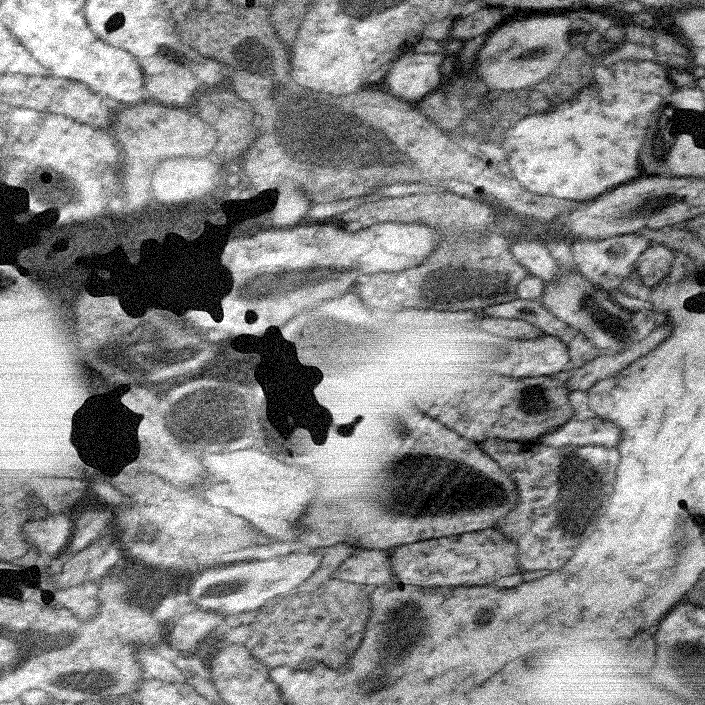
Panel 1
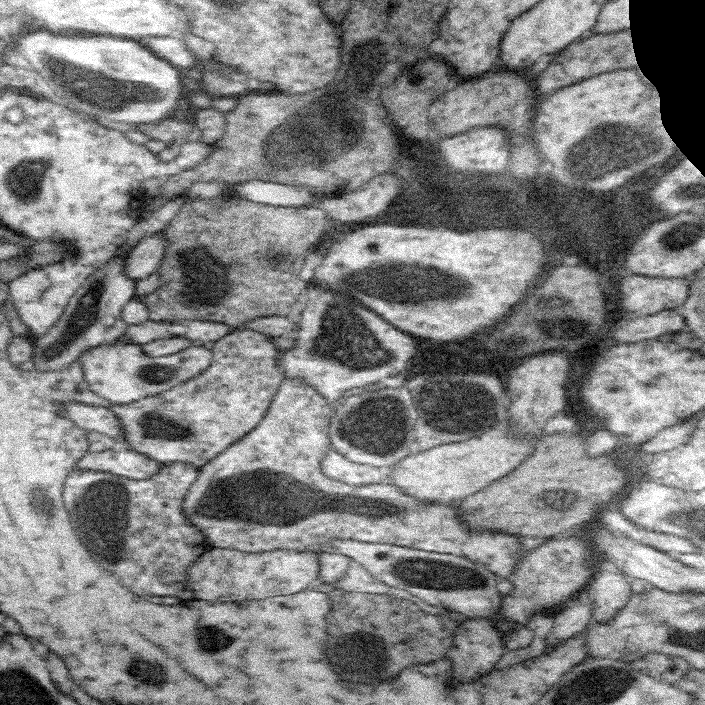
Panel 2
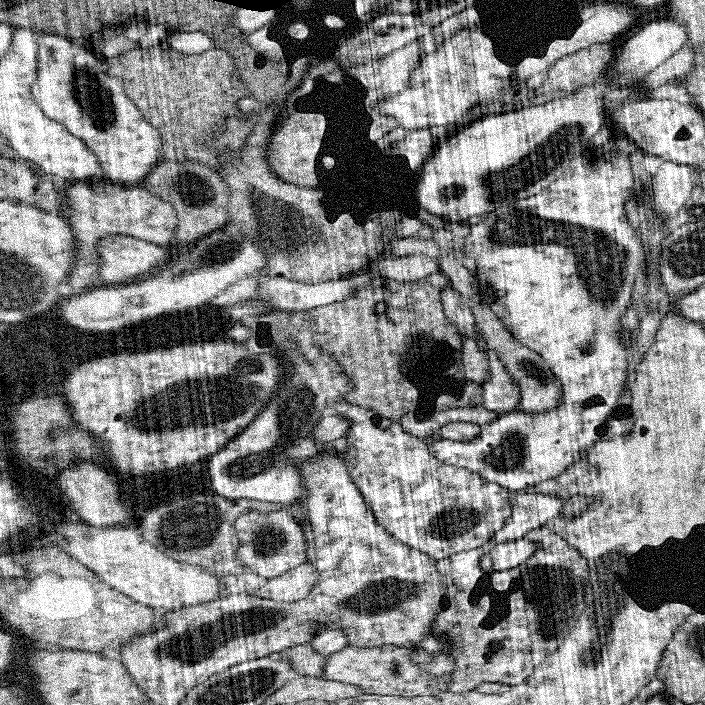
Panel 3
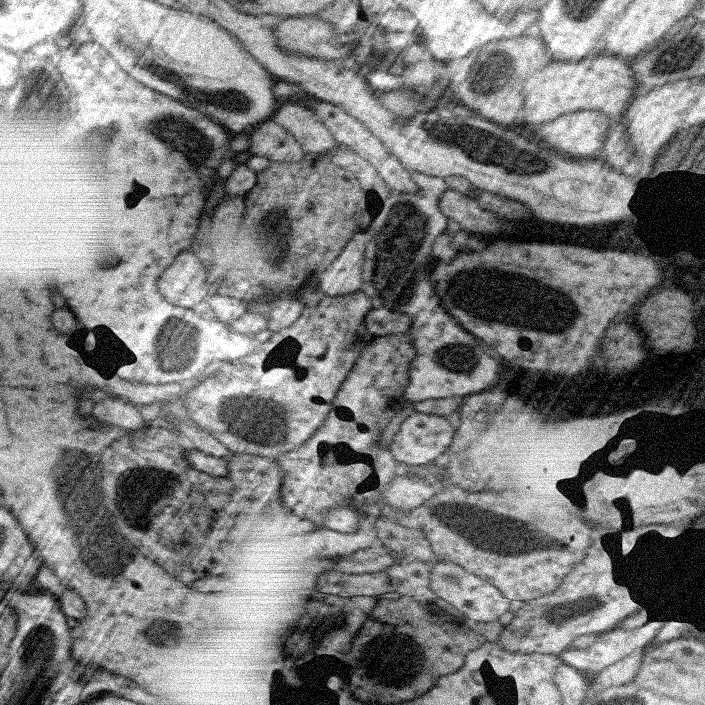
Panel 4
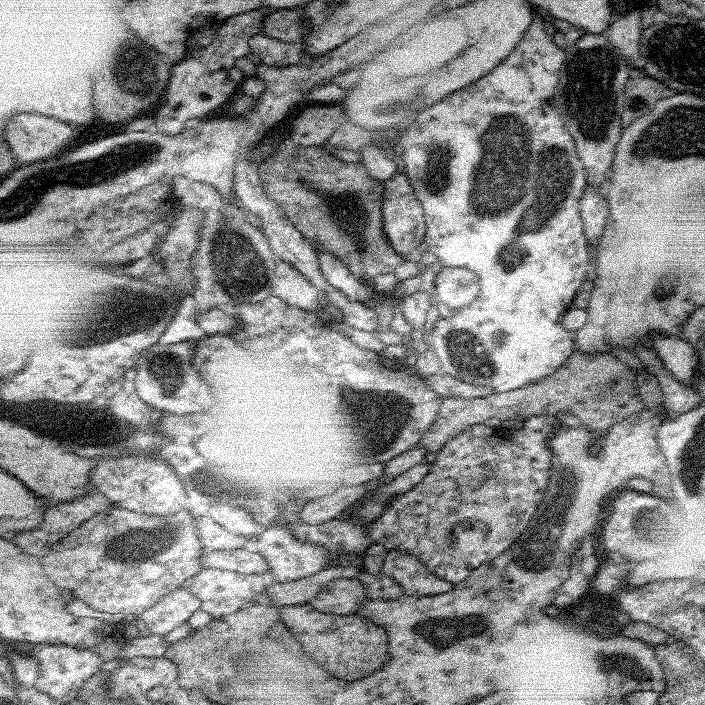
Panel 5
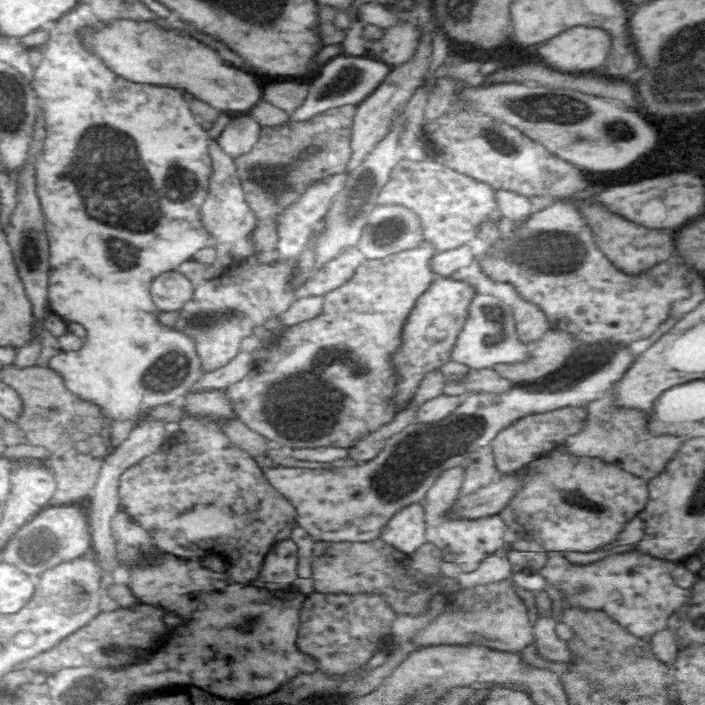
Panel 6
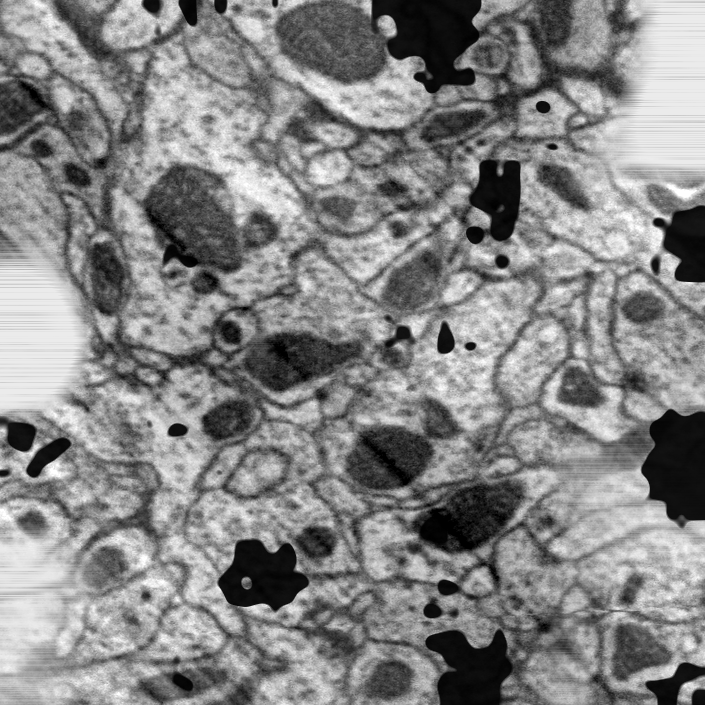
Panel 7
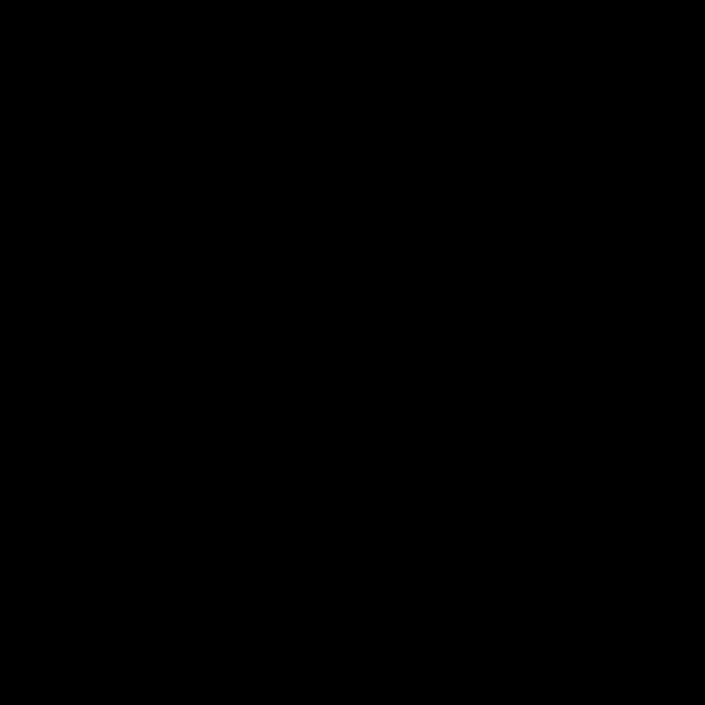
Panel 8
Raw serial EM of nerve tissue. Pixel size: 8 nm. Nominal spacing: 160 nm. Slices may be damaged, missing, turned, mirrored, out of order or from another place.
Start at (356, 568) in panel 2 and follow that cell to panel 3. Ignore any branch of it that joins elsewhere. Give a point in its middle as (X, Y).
(299, 689)

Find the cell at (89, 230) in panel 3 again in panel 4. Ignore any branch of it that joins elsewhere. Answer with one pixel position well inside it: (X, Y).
(606, 85)

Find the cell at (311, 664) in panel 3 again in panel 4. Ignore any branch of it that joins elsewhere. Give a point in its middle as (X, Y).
(411, 545)

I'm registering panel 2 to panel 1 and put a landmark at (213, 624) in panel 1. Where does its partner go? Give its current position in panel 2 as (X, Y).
(479, 613)

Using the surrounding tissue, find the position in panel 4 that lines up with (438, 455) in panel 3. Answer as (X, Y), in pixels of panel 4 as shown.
(249, 353)

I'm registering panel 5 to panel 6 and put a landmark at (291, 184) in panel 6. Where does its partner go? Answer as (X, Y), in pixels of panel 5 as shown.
(327, 205)

